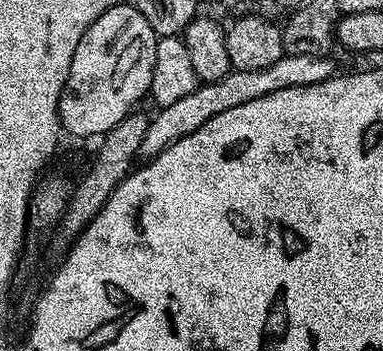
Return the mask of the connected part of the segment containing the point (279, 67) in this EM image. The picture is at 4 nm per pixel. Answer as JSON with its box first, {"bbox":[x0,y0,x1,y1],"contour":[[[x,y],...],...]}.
{"bbox":[139,55,337,160],"contour":[[[287,55],[266,69],[257,72],[241,72],[232,69],[223,79],[216,83],[200,82],[189,97],[181,97],[174,105],[160,107],[150,116],[145,131],[145,141],[141,141],[139,155],[144,160],[153,159],[169,145],[173,145],[181,137],[201,129],[205,121],[217,117],[217,113],[225,113],[225,109],[237,109],[237,105],[245,105],[245,101],[257,101],[257,97],[265,97],[269,93],[277,93],[290,87],[304,87],[331,78],[337,67],[330,63],[327,55]]]}

